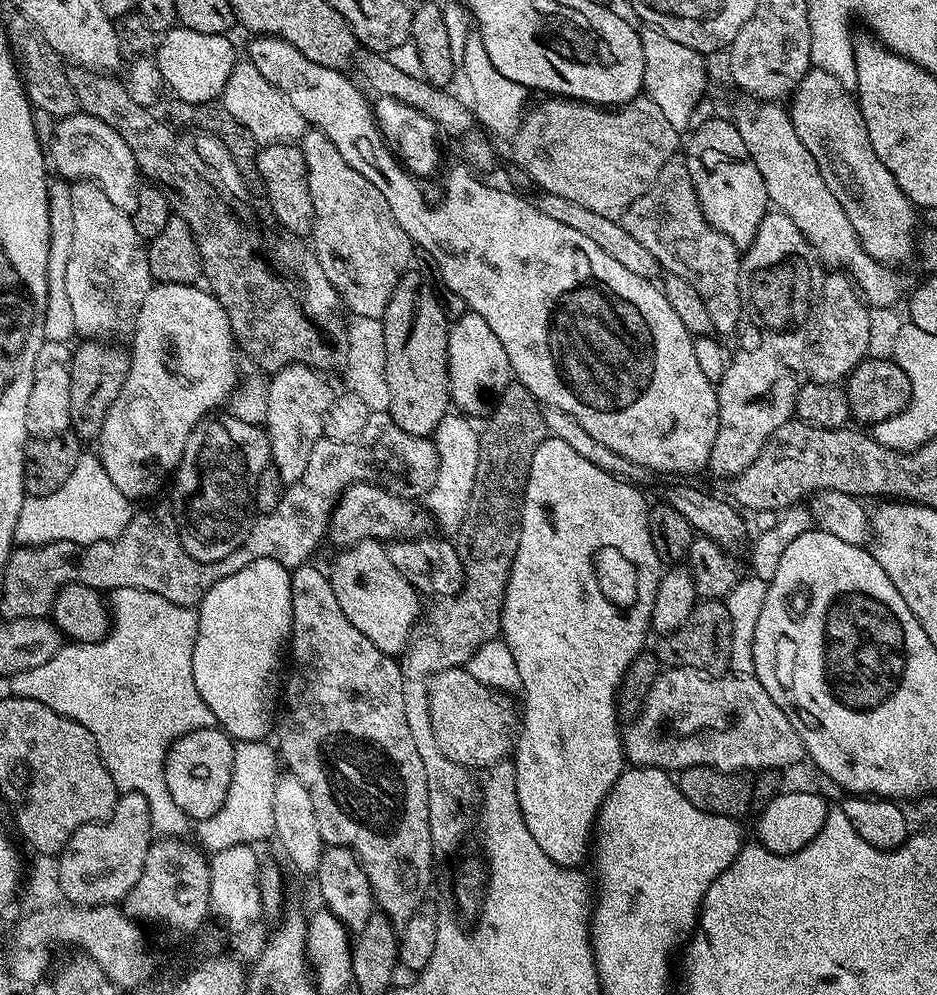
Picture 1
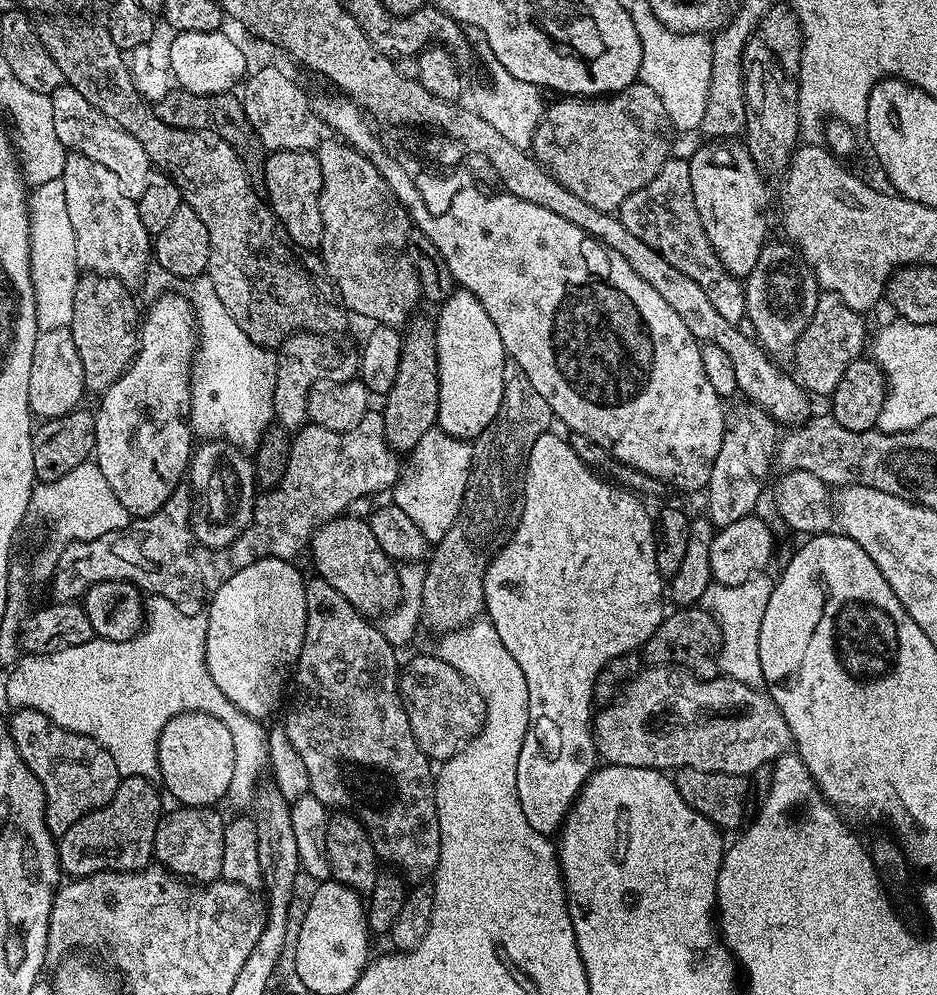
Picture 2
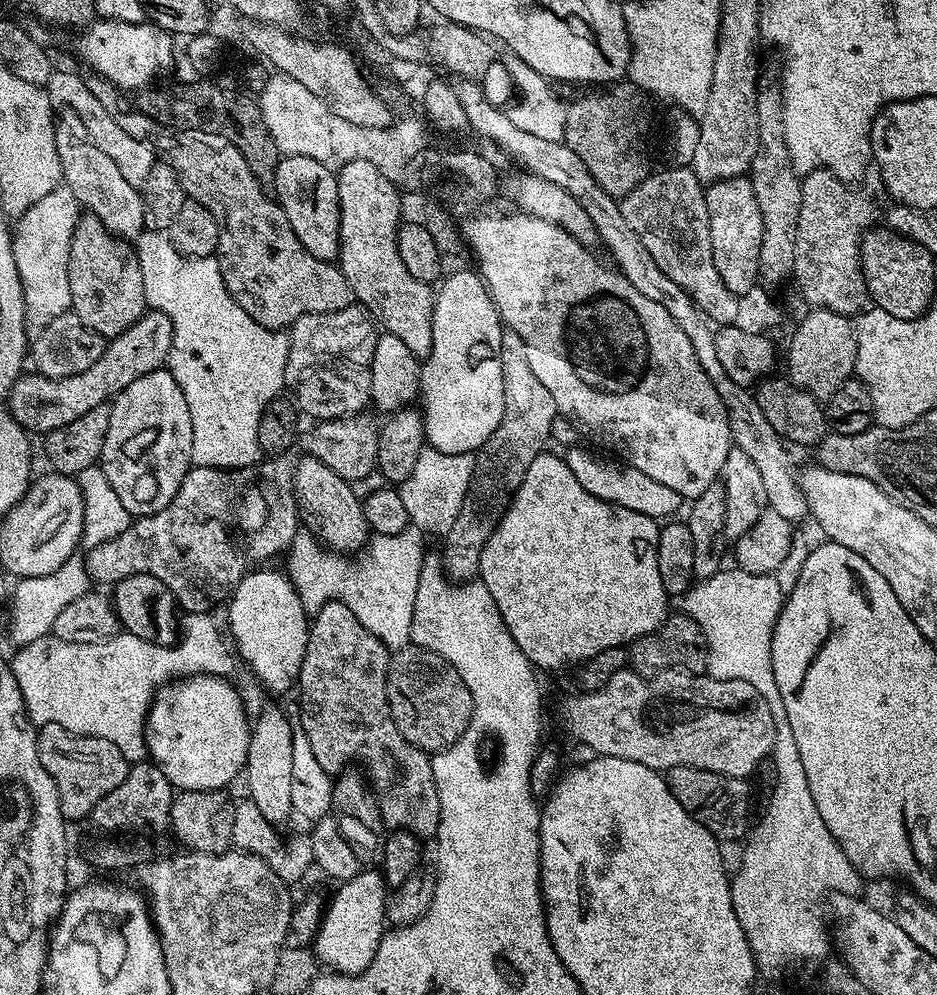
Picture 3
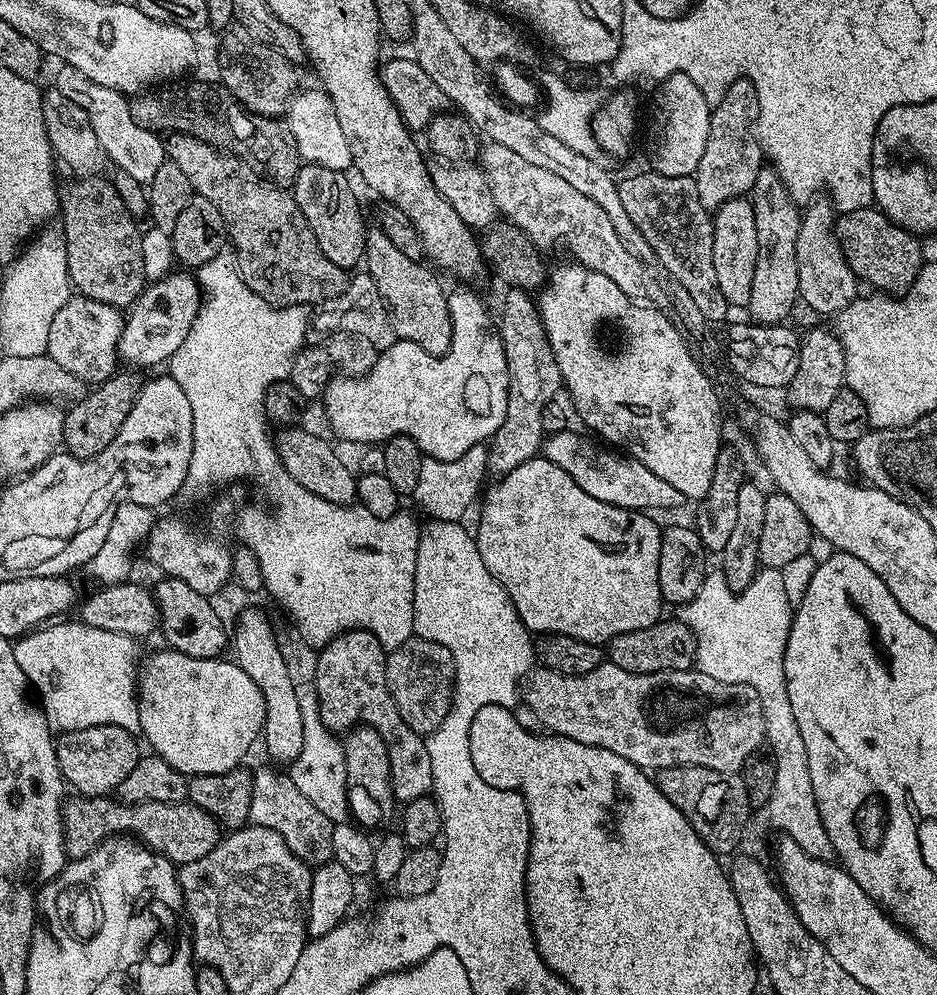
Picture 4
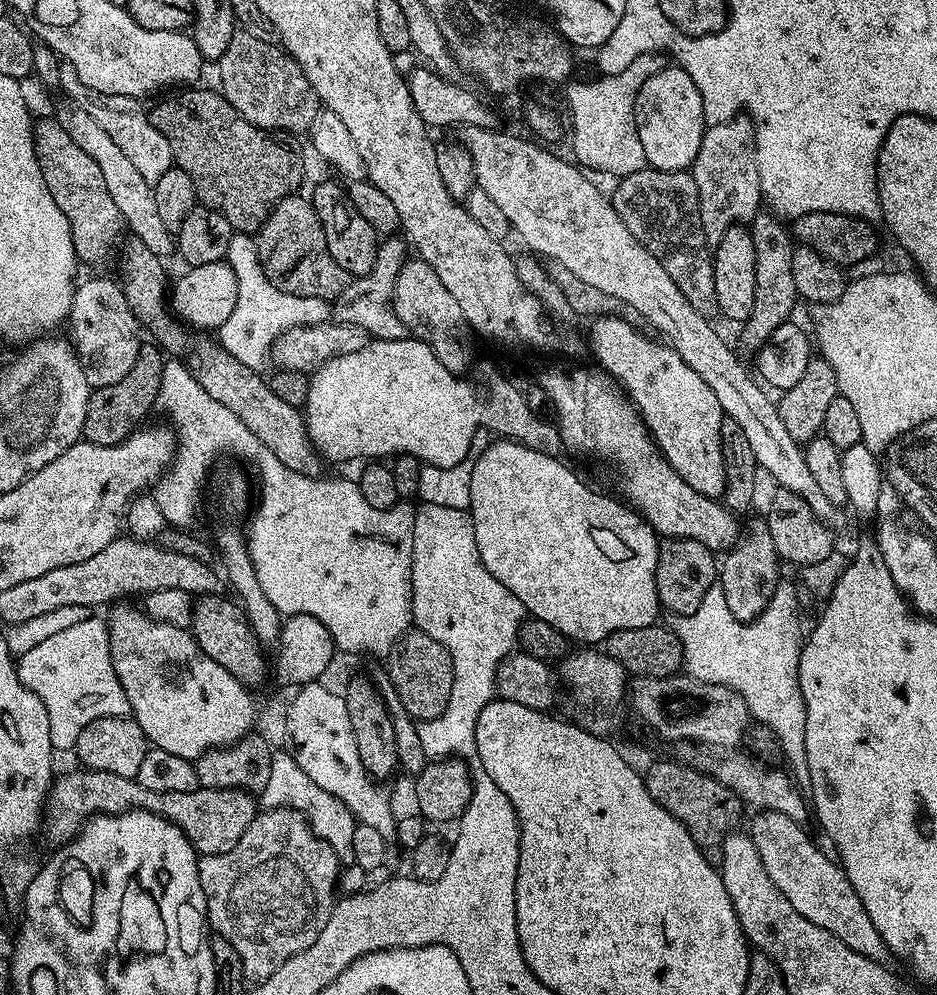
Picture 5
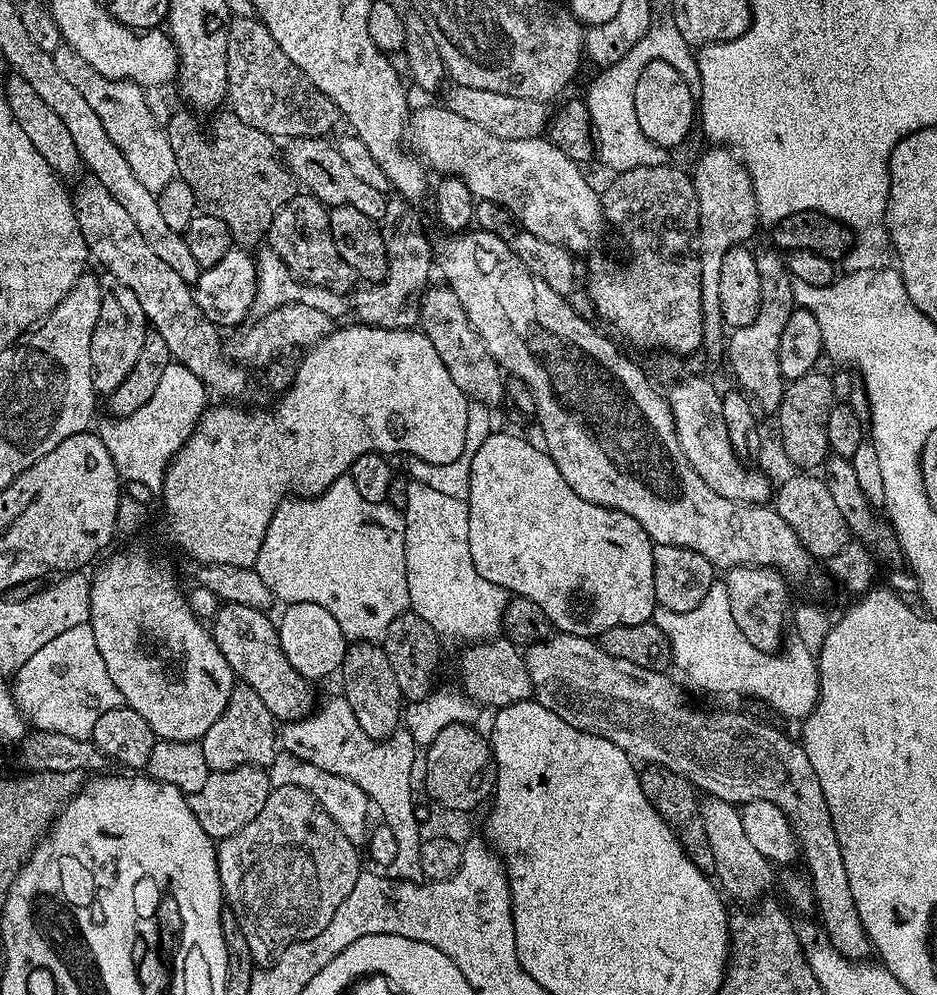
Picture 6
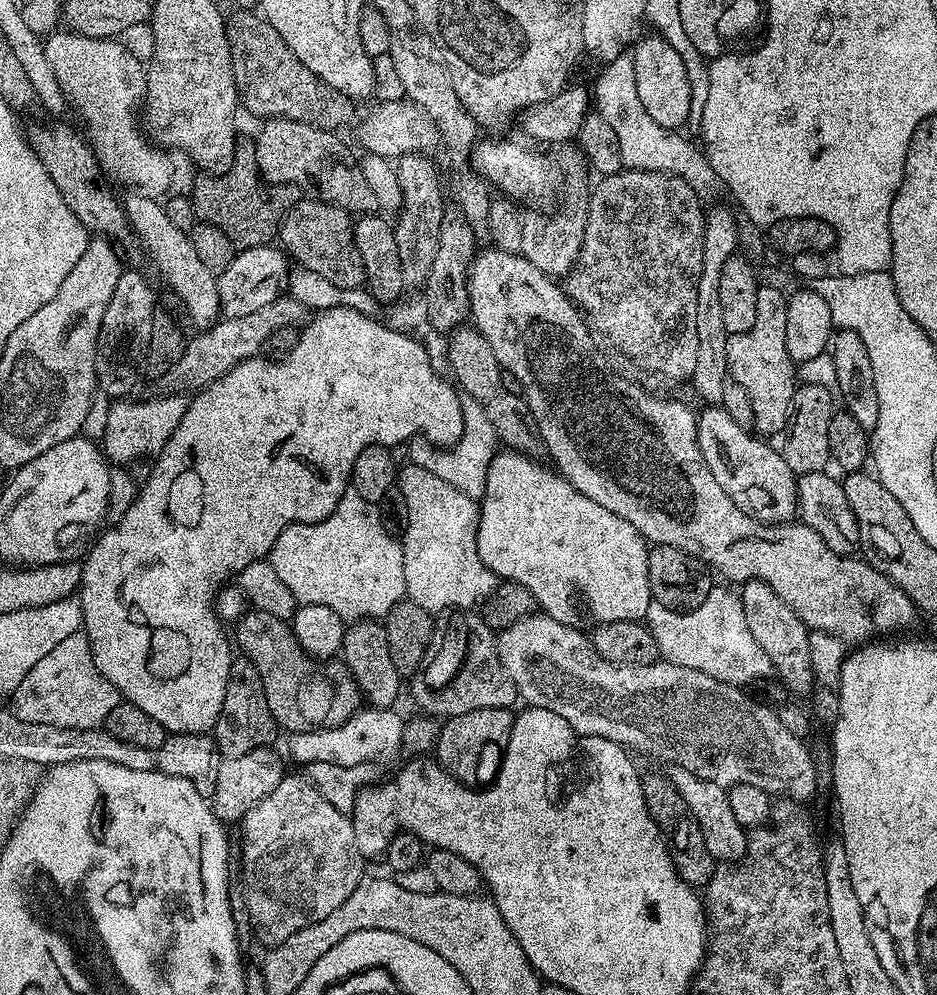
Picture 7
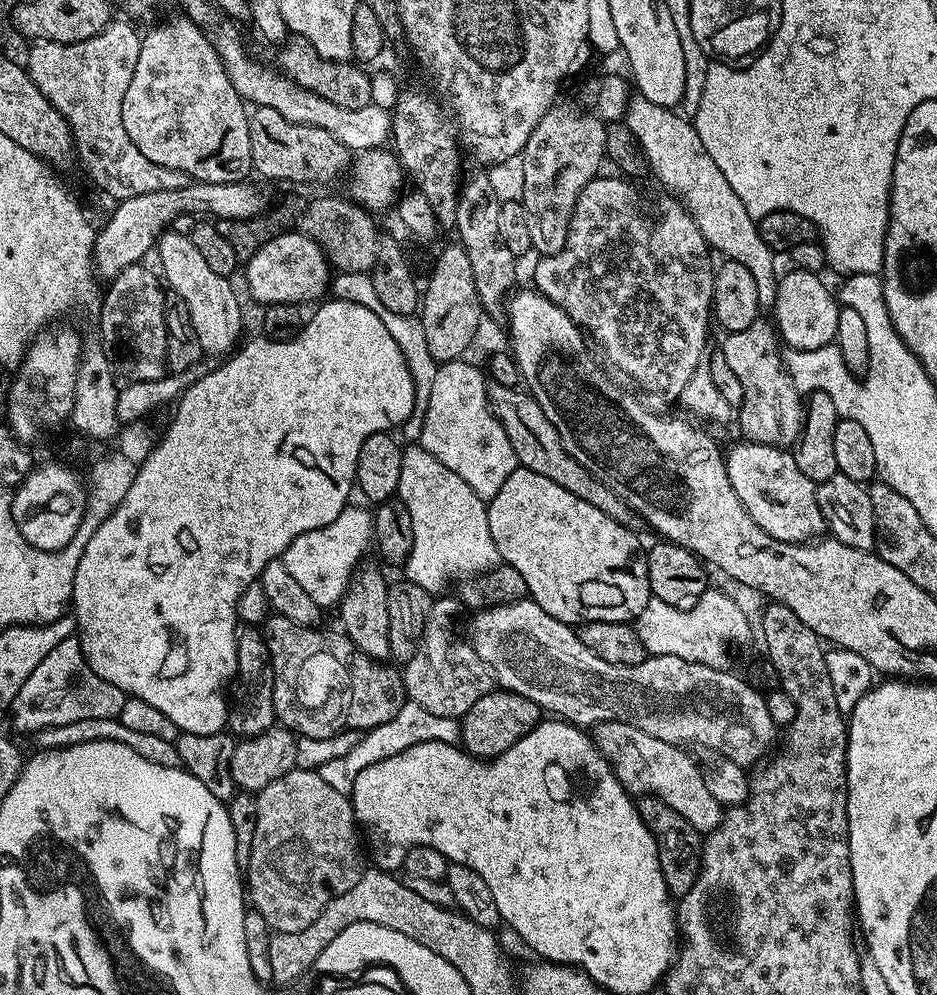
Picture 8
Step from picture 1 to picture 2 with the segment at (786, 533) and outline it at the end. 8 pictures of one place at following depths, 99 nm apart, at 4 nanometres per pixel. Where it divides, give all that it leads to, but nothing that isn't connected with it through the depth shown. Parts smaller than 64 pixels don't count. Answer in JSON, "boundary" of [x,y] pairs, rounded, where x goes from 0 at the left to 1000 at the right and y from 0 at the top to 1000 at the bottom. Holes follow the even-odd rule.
{"boundary":[[[820,577],[801,579],[788,589],[775,589],[761,585],[753,593],[750,610],[763,621],[771,633],[768,673],[776,682],[787,683],[801,691],[816,690],[813,677],[813,661],[809,661],[809,633],[813,633],[813,617],[818,617],[818,605],[822,605],[825,580]]]}

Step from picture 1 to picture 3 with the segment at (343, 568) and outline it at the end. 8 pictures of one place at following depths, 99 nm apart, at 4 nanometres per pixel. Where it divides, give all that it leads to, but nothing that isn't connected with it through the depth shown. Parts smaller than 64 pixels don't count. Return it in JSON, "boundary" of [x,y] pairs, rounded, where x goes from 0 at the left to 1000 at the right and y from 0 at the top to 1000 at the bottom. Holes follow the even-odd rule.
{"boundary":[[[324,456],[320,463],[315,463],[312,471],[313,488],[323,514],[337,519],[342,526],[339,539],[351,552],[362,556],[377,556],[392,548],[395,542],[395,532],[388,520],[388,508],[385,499],[380,499],[377,487],[365,480],[352,468],[348,468],[337,458]]]}

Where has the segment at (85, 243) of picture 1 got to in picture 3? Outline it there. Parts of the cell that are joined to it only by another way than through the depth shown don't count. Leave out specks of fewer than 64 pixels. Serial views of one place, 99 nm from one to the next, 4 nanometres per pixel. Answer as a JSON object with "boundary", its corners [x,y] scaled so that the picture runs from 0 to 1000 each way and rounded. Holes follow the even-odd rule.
{"boundary":[[[68,107],[59,114],[58,147],[62,151],[62,163],[64,164],[64,175],[67,184],[76,189],[82,198],[90,199],[90,197],[94,197],[95,203],[104,209],[99,209],[101,210],[101,217],[111,224],[111,228],[121,237],[125,239],[144,239],[155,232],[153,196],[147,192],[146,186],[134,183],[134,179],[130,179],[130,171],[126,171],[126,167],[122,167],[122,159],[117,159],[117,155],[113,155],[113,151],[109,151],[109,147],[102,145],[102,142],[98,140],[98,132],[92,127],[90,119],[80,113],[78,109]]]}

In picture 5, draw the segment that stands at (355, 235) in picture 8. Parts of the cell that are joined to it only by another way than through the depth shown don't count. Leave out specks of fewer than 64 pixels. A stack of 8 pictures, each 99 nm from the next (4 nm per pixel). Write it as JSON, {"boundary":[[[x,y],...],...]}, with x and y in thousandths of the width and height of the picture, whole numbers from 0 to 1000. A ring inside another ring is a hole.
{"boundary":[[[313,195],[303,201],[298,201],[277,229],[272,243],[277,252],[277,262],[284,279],[288,279],[288,283],[297,291],[301,291],[305,295],[318,295],[322,299],[344,299],[354,304],[371,290],[374,284],[371,273],[365,271],[365,267],[361,267],[361,263],[356,263],[356,259],[352,259],[352,247],[348,247],[348,235],[342,222],[342,216],[328,196]]]}

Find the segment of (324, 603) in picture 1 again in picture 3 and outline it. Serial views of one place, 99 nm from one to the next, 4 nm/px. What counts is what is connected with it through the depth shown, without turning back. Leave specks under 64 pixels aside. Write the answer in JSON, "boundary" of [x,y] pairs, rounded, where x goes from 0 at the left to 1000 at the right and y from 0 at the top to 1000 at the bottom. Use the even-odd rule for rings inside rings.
{"boundary":[[[351,605],[343,609],[338,619],[342,620],[338,623],[336,620],[332,628],[329,652],[318,680],[320,712],[324,715],[322,738],[331,742],[339,766],[344,766],[352,778],[367,776],[369,770],[375,769],[371,767],[383,760],[388,763],[387,771],[395,781],[397,794],[406,807],[406,817],[415,833],[435,833],[453,842],[464,841],[465,832],[470,829],[470,807],[461,765],[458,757],[429,742],[418,721],[412,697],[415,651],[399,637],[395,637],[395,633],[391,633],[391,629],[386,629],[386,625],[369,609]]]}

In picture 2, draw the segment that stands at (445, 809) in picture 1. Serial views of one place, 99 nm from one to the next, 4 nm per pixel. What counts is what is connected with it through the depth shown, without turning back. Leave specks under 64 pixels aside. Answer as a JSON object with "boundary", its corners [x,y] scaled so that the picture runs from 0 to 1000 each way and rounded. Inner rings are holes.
{"boundary":[[[546,376],[539,377],[538,397],[545,402],[537,407],[533,416],[523,428],[507,443],[504,456],[504,474],[499,478],[499,487],[495,504],[491,510],[489,521],[480,533],[476,533],[476,541],[472,541],[460,556],[453,572],[453,588],[450,589],[450,623],[461,631],[466,631],[466,636],[485,635],[494,631],[496,627],[504,626],[517,615],[517,582],[523,565],[529,560],[530,555],[542,546],[549,537],[553,525],[557,521],[559,512],[559,477],[564,474],[564,457],[570,452],[570,444],[580,434],[590,429],[591,419],[587,408],[582,402],[573,401],[572,406],[559,406],[555,397],[561,394],[558,385],[551,386]]]}

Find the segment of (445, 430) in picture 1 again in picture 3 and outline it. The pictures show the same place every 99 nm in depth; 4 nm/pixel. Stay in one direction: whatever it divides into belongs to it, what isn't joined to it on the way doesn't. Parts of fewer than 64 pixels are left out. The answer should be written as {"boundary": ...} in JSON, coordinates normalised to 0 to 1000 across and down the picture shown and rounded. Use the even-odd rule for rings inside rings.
{"boundary":[[[454,448],[446,457],[446,464],[443,465],[438,480],[425,490],[439,530],[447,531],[454,537],[479,535],[485,529],[485,521],[489,521],[495,508],[507,467],[508,460],[505,455],[472,456],[472,452]]]}

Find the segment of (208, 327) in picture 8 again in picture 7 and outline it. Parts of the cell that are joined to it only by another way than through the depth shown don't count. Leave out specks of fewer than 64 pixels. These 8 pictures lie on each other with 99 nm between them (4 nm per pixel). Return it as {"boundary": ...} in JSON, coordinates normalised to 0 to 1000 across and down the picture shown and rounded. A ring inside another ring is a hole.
{"boundary":[[[137,195],[141,197],[131,198],[132,214],[137,217],[137,224],[143,237],[154,244],[156,252],[162,256],[162,261],[166,264],[166,269],[171,272],[171,277],[184,288],[184,293],[196,305],[196,310],[201,313],[201,318],[210,327],[210,331],[217,332],[231,325],[235,318],[235,305],[233,304],[233,287],[231,286],[232,274],[220,271],[220,266],[211,259],[211,254],[201,241],[201,234],[190,231],[190,227],[181,224],[181,219],[177,219],[177,211],[170,200],[153,195]]]}

